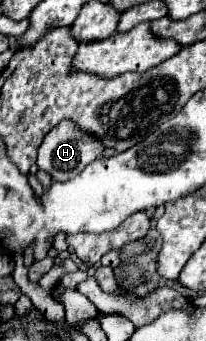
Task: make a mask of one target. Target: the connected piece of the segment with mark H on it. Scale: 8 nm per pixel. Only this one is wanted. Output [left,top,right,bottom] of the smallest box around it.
[37,121,105,181]

